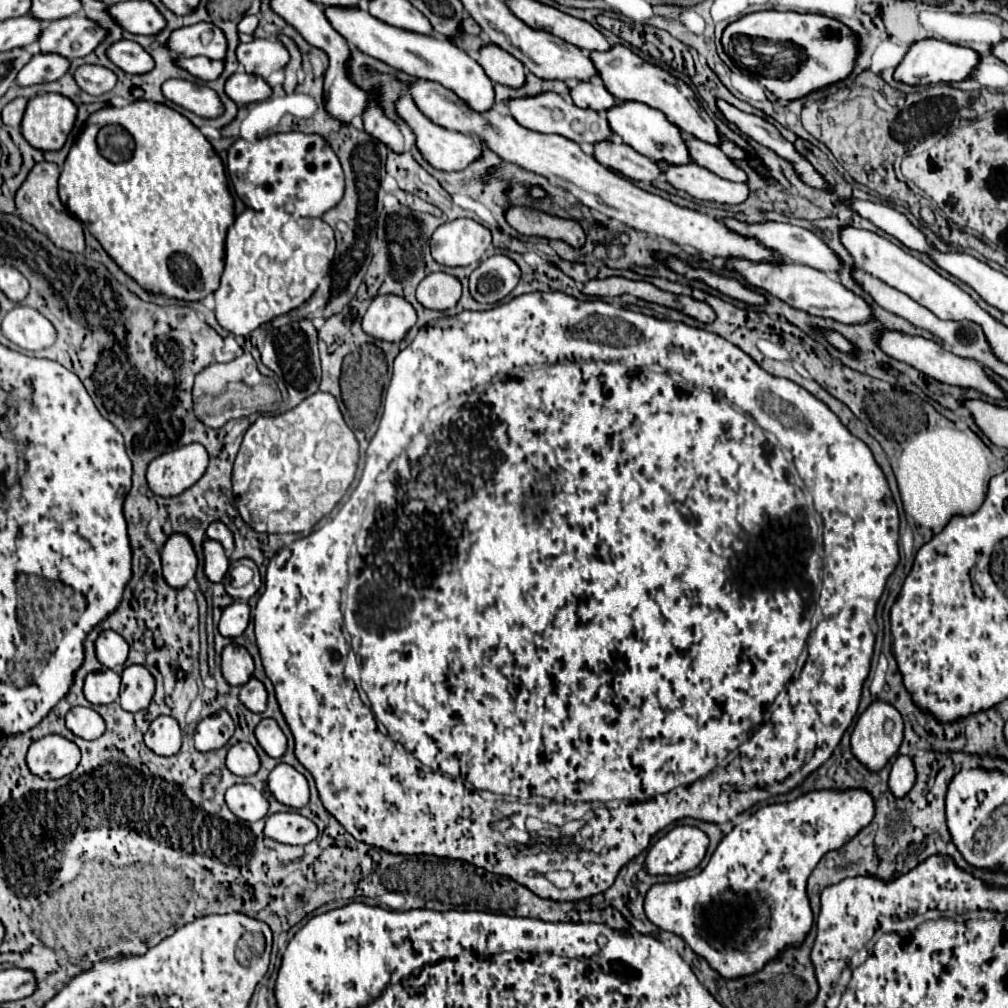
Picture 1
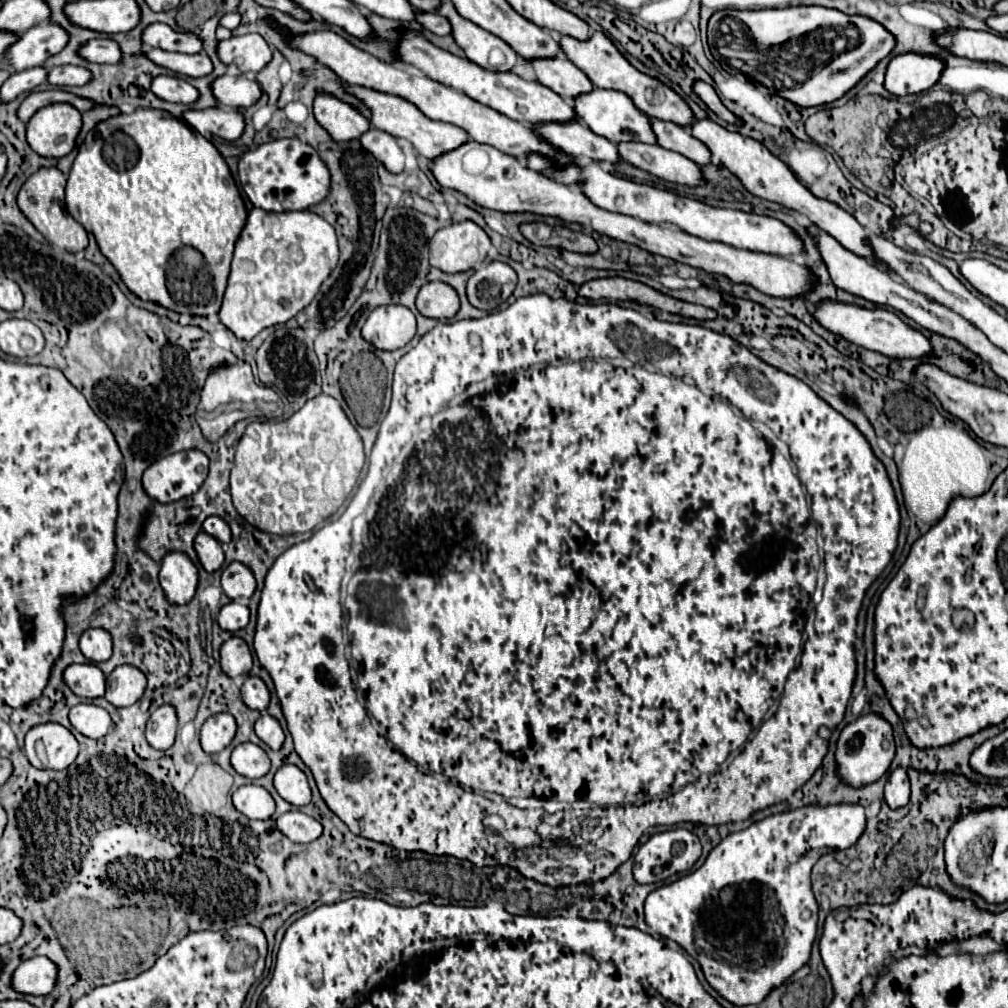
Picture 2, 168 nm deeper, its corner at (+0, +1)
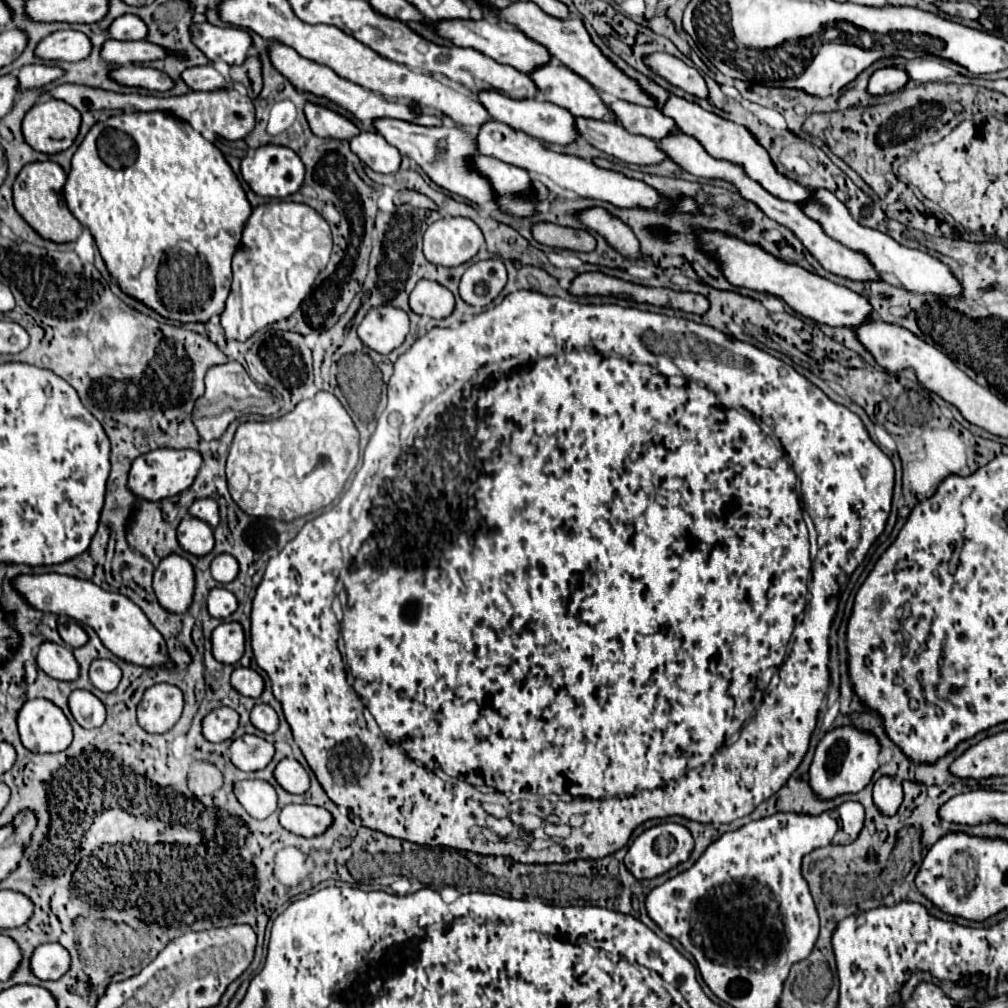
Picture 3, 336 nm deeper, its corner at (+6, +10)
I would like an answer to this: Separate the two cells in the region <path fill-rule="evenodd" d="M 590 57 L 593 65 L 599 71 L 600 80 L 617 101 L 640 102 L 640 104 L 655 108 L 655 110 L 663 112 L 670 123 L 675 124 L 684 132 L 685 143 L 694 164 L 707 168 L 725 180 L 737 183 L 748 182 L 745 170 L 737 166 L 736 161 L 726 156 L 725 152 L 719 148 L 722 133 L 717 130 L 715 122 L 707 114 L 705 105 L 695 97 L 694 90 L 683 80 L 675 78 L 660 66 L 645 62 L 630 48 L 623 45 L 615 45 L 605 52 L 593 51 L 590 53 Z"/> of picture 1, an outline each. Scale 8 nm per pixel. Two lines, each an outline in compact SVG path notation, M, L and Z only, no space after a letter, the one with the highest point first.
M615 45L605 52L593 51L590 53L591 61L599 71L600 80L607 90L615 96L617 101L633 101L646 104L659 112L663 112L670 123L679 127L684 135L694 136L697 140L703 140L708 144L719 146L722 133L705 110L705 105L697 100L695 92L683 80L675 78L667 70L660 66L645 62L634 54L630 48L623 45Z
M684 135L684 137L694 164L699 164L702 168L707 168L707 170L714 172L720 178L731 180L731 182L748 182L745 170L737 166L736 161L726 156L719 146L697 140L694 136Z

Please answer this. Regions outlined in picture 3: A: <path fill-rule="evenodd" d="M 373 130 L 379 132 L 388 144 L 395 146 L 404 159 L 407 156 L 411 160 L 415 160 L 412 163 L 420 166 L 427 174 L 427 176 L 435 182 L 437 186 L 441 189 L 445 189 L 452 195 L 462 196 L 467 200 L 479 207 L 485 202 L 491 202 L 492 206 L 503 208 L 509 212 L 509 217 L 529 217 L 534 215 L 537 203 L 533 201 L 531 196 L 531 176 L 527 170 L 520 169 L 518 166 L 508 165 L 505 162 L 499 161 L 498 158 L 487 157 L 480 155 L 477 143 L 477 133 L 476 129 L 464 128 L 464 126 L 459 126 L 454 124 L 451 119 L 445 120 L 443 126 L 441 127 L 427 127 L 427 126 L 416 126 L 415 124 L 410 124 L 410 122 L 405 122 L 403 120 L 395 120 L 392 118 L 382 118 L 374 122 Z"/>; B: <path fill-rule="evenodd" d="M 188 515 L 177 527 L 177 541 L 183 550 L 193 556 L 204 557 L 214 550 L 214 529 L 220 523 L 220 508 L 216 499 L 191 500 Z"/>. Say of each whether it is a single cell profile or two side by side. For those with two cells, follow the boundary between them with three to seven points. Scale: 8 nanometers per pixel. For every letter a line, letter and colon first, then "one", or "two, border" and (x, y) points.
A: two, border (479, 155), (472, 161), (471, 165), (490, 183), (494, 191), (496, 205)
B: two, border (188, 515), (190, 514), (205, 521), (213, 529)

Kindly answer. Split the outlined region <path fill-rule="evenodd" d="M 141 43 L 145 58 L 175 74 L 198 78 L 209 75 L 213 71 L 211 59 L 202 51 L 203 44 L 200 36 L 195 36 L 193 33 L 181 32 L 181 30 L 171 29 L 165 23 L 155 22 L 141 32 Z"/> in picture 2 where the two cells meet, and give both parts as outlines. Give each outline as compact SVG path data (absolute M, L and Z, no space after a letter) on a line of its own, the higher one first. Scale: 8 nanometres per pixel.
M161 22L151 23L141 32L141 43L144 48L188 54L199 53L203 46L200 36L171 29L169 25Z
M143 47L142 52L145 58L158 67L164 67L175 74L186 75L188 78L203 77L213 71L211 59L202 50L199 53L188 54Z

